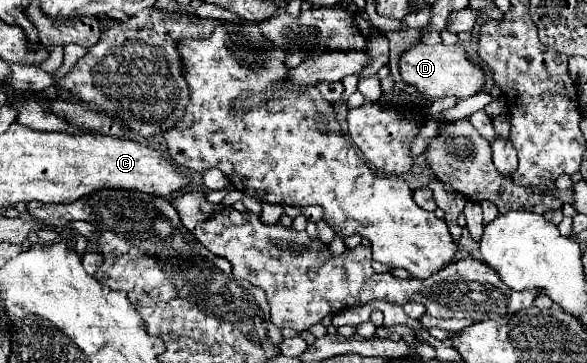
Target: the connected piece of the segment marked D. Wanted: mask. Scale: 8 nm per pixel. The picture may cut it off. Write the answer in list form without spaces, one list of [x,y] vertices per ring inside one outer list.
[[[420,43],[418,47],[404,51],[400,55],[400,77],[406,85],[412,85],[422,97],[428,97],[430,101],[434,101],[438,97],[446,97],[446,95],[454,95],[458,99],[468,99],[476,91],[480,91],[484,85],[484,73],[468,61],[466,51],[460,45],[428,47],[428,45]]]

